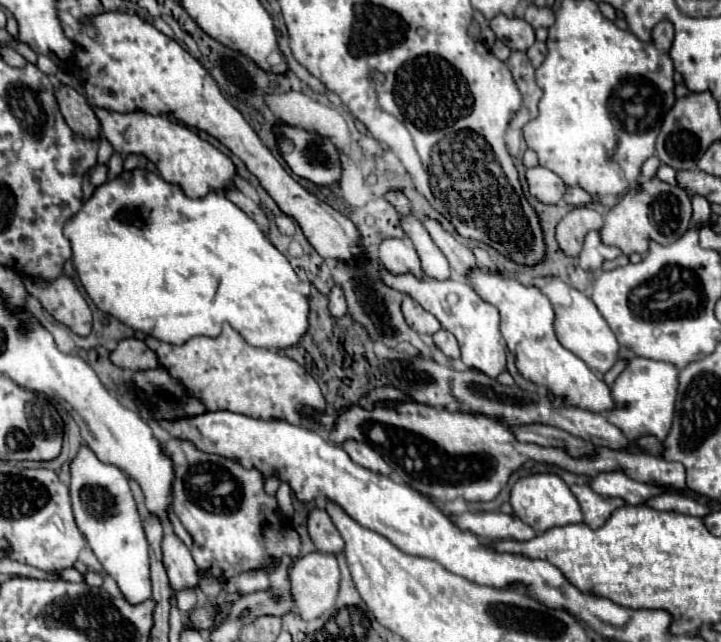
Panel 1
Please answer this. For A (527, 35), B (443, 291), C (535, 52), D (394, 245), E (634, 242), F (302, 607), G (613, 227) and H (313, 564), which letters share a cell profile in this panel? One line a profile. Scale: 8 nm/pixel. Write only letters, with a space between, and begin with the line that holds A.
A
B
C
D
E G
F H

